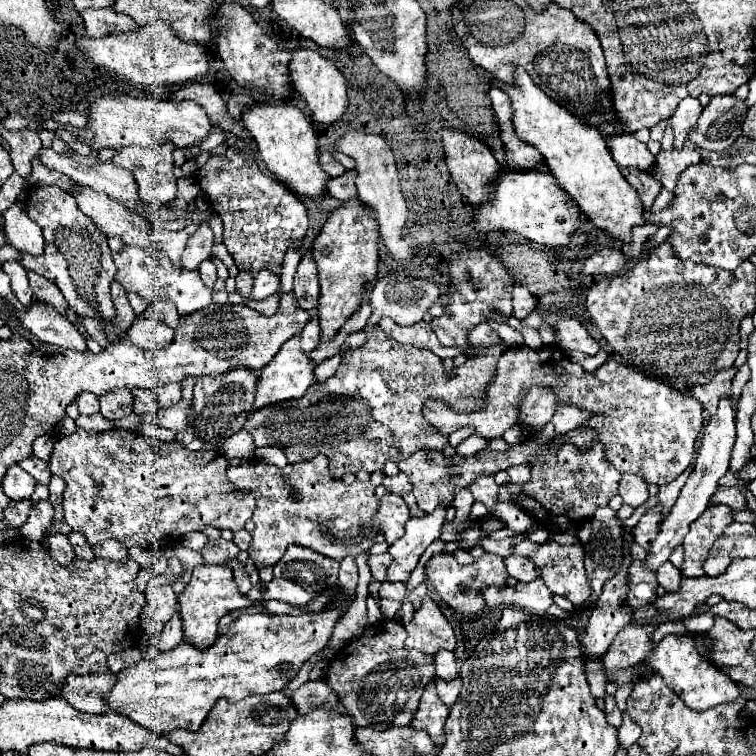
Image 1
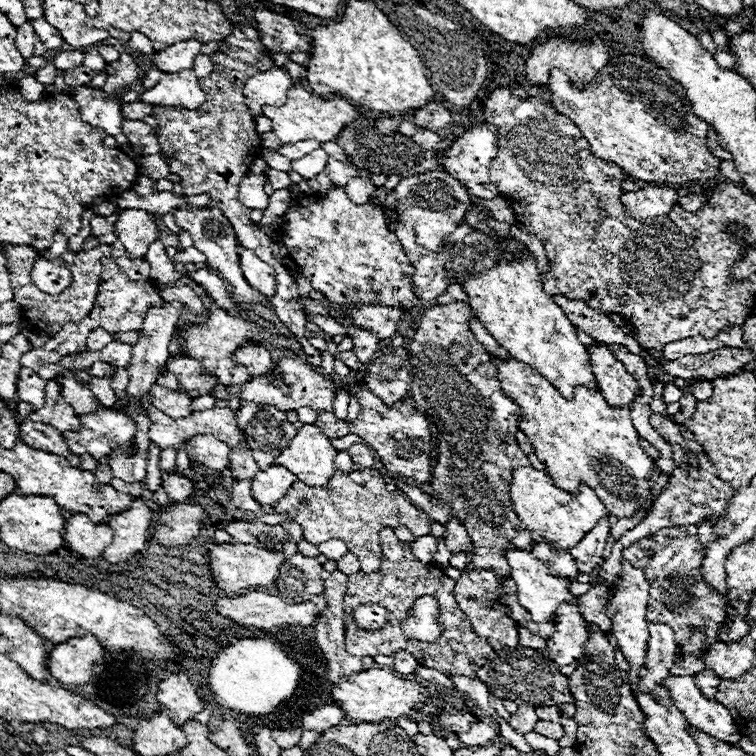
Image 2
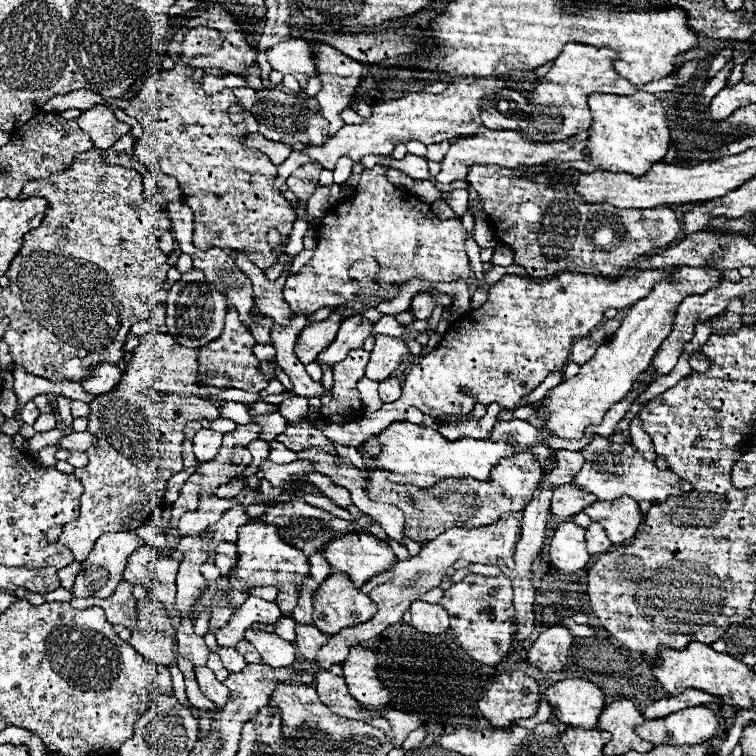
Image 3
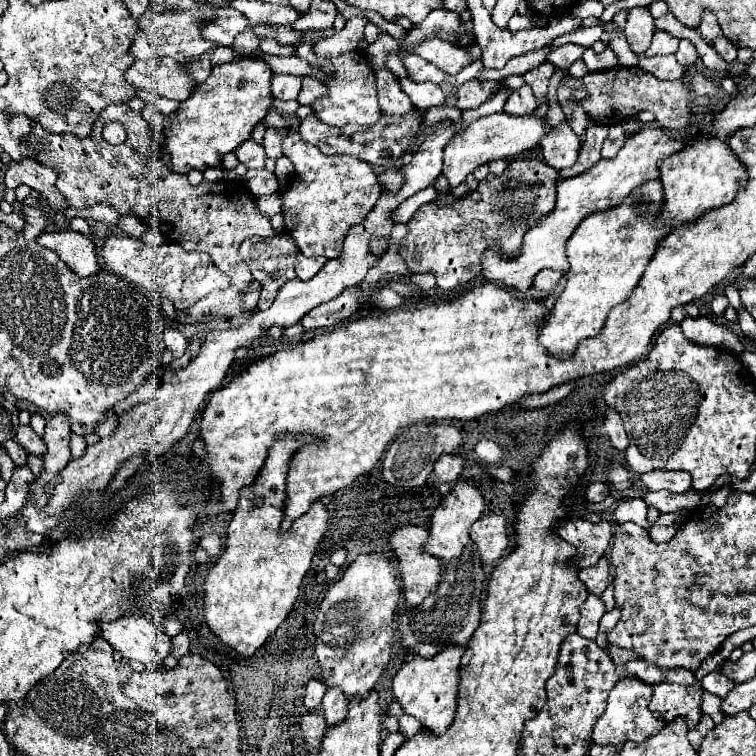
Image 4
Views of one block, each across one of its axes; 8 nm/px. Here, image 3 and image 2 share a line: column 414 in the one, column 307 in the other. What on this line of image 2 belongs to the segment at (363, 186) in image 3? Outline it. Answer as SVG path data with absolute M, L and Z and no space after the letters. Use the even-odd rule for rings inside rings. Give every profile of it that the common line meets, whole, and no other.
M334 186L326 196L298 196L286 212L286 222L278 228L280 240L288 246L298 272L324 294L330 304L418 304L412 288L412 264L408 262L396 234L388 232L384 214L372 204L356 206L348 200L342 186Z

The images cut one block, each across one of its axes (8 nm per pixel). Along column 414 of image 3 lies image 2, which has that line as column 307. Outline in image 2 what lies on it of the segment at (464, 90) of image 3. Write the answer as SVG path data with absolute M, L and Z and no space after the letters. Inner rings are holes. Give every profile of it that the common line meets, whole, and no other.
M292 86L288 92L288 100L284 106L262 106L262 114L270 118L272 132L282 144L296 144L302 140L316 140L320 144L328 140L336 140L338 132L356 118L356 108L348 104L344 98L320 98L314 94L308 94L302 86Z

